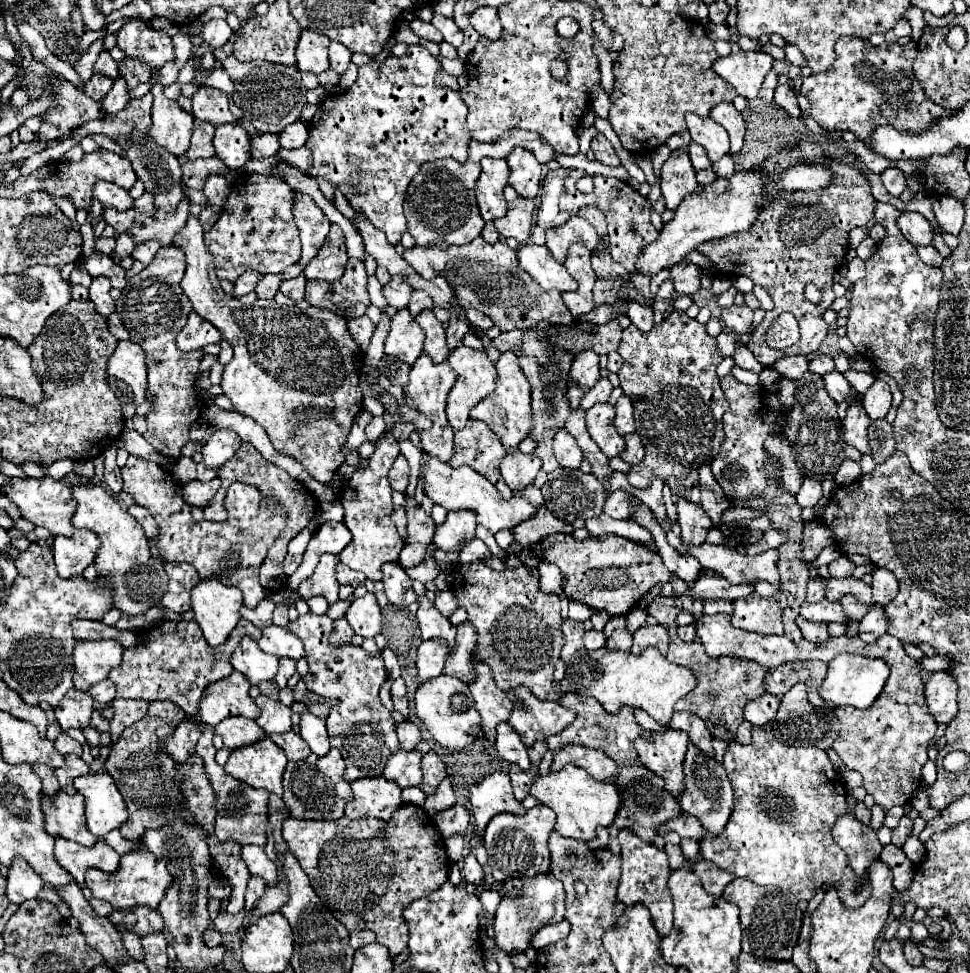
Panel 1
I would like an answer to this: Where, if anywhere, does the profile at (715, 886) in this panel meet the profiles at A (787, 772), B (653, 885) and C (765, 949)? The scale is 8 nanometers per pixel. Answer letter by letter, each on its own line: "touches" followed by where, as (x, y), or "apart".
A: touches (718, 866)
B: apart
C: touches (726, 885)

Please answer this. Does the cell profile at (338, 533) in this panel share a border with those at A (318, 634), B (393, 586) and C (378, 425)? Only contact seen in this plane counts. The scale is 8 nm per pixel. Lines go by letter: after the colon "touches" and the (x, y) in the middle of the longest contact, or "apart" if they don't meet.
A: apart
B: apart
C: apart

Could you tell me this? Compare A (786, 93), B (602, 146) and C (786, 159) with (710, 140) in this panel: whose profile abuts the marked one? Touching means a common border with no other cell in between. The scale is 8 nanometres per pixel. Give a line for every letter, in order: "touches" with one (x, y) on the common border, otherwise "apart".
A: apart
B: apart
C: apart

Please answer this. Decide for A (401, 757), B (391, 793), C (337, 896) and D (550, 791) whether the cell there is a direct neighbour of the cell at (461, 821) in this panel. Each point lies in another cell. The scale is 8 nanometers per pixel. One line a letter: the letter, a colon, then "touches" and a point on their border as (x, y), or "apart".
A: apart
B: apart
C: touches (437, 830)
D: apart

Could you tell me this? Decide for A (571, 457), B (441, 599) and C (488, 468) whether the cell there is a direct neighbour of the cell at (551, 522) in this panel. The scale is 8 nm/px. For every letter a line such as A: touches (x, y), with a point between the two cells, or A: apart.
A: apart
B: apart
C: apart

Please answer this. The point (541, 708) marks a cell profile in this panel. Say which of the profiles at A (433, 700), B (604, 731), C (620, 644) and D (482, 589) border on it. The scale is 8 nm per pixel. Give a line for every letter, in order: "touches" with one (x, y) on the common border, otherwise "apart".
A: apart
B: touches (569, 724)
C: apart
D: touches (530, 692)

